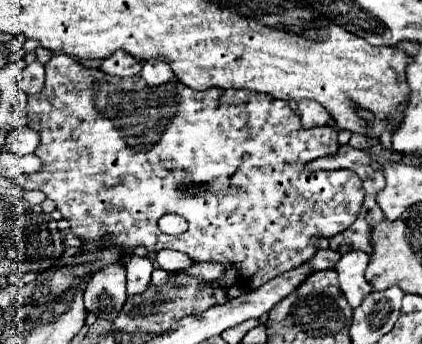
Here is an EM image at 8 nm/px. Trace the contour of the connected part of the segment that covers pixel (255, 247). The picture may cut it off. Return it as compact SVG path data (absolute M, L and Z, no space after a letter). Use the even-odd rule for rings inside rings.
M54 55L50 63L46 63L46 85L42 89L42 95L28 97L28 111L30 111L30 127L40 133L40 145L36 149L36 155L42 159L42 171L32 175L18 177L18 185L22 189L38 189L46 193L48 199L56 203L56 209L64 215L64 219L70 223L72 233L82 241L100 241L102 237L110 237L112 245L122 249L122 255L132 255L136 247L146 247L148 251L162 251L162 249L174 249L186 253L194 263L200 261L228 261L236 267L240 267L240 279L244 279L244 287L254 291L260 285L264 285L274 275L282 275L290 269L300 267L302 263L310 261L314 257L316 239L330 239L342 231L346 231L358 217L358 211L364 201L364 189L362 181L354 171L326 171L326 173L314 173L306 169L306 163L326 157L334 151L338 151L338 129L334 127L314 127L304 129L300 123L300 117L288 107L286 101L270 99L270 95L254 95L252 91L234 91L234 89L210 89L210 91L194 91L186 87L184 83L166 83L162 87L150 87L146 81L136 75L130 79L122 77L110 77L102 73L100 69L86 69L80 63L76 63L68 55ZM184 201L196 201L190 203L192 209L182 209ZM166 213L176 213L186 219L188 231L182 235L164 235L158 229L158 219Z

